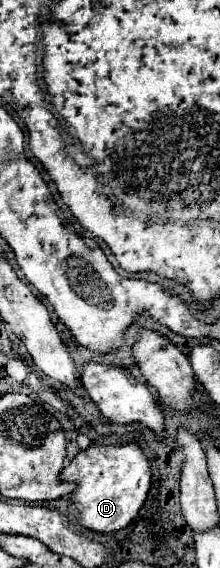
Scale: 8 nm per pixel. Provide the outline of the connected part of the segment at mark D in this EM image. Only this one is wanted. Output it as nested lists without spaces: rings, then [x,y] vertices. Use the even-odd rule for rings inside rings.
[[[129,441],[121,445],[89,445],[85,451],[77,453],[77,457],[61,471],[61,479],[77,483],[75,505],[79,511],[77,515],[79,525],[99,533],[113,533],[127,527],[143,507],[147,493],[151,489],[151,465],[137,441]]]

